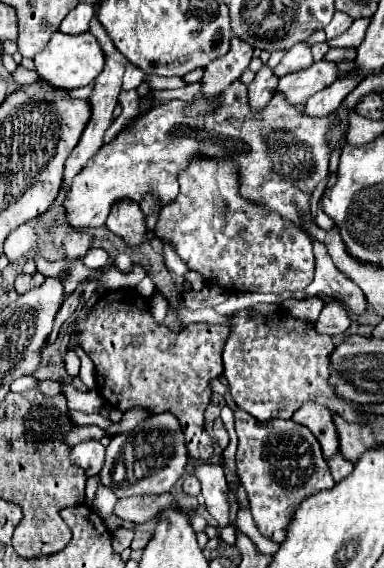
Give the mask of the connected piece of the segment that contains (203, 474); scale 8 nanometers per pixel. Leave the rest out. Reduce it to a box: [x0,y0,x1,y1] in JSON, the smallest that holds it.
[194,463,228,527]

